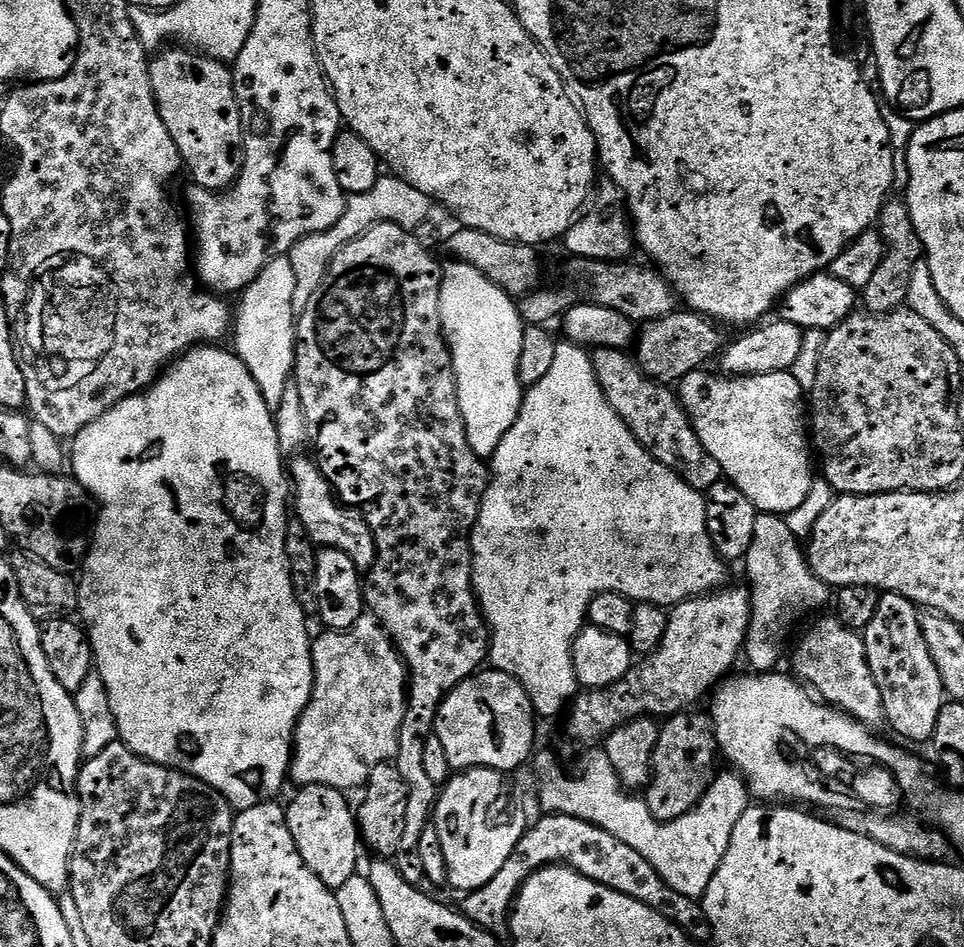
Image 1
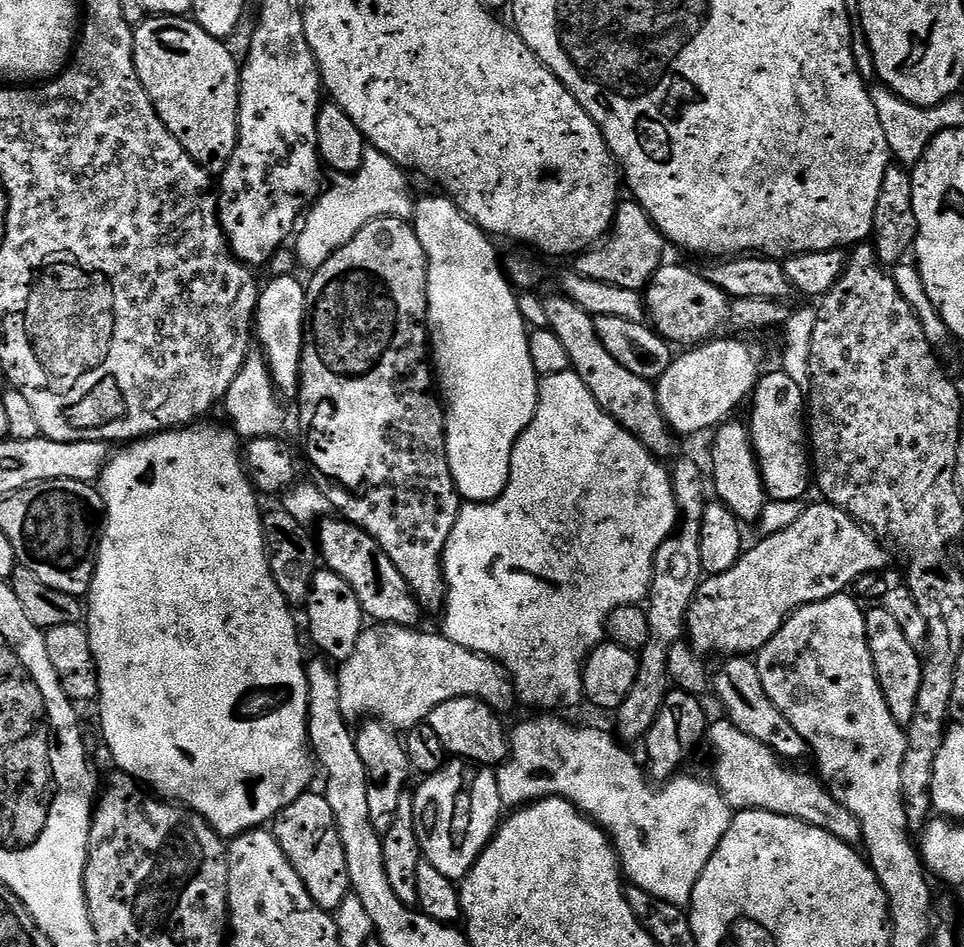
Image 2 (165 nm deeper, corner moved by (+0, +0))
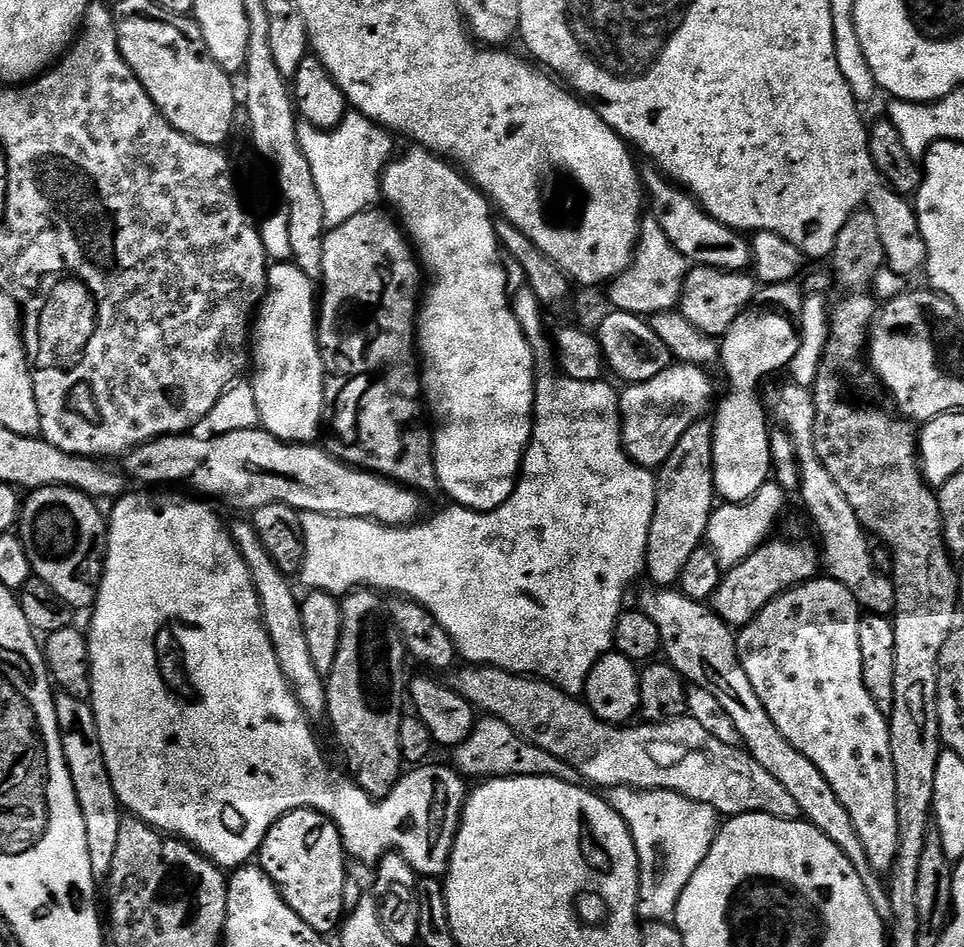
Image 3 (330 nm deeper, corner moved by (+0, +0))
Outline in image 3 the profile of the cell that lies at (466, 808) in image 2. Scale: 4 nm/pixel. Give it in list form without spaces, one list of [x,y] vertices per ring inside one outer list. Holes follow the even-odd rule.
[[[138,490],[138,491],[142,491],[142,492],[132,492],[132,491],[129,491],[129,492],[128,492],[128,493],[127,493],[127,494],[125,494],[125,495],[123,495],[123,496],[121,496],[121,497],[119,497],[119,499],[117,499],[117,500],[116,500],[116,501],[115,501],[115,503],[113,503],[113,504],[112,504],[112,505],[111,505],[111,508],[112,508],[112,507],[113,507],[113,508],[112,508],[112,516],[111,516],[111,512],[110,512],[110,515],[109,515],[109,516],[108,516],[108,517],[107,517],[107,520],[106,520],[106,544],[107,544],[107,540],[108,540],[108,556],[107,556],[107,552],[106,552],[106,555],[105,555],[105,556],[104,556],[104,557],[103,557],[103,560],[102,560],[102,575],[101,575],[101,576],[100,576],[100,577],[99,577],[99,580],[98,580],[98,591],[97,591],[97,594],[96,594],[96,603],[95,603],[95,605],[94,605],[94,607],[93,607],[93,608],[92,608],[92,609],[91,609],[91,612],[90,612],[90,615],[92,615],[92,629],[90,629],[90,630],[89,630],[89,629],[87,629],[87,632],[86,632],[86,635],[87,635],[87,637],[88,637],[88,660],[89,660],[89,661],[90,661],[90,662],[91,662],[91,664],[92,664],[92,694],[91,694],[91,697],[90,697],[90,703],[91,703],[91,705],[92,705],[92,713],[93,713],[93,714],[94,714],[94,718],[95,718],[95,719],[96,719],[96,725],[97,725],[97,726],[98,726],[98,738],[99,738],[99,739],[100,739],[100,745],[101,745],[101,746],[102,746],[102,754],[103,754],[103,755],[104,755],[104,761],[105,761],[105,762],[106,762],[106,770],[107,770],[107,771],[108,771],[108,773],[109,773],[109,774],[110,774],[110,782],[111,782],[111,783],[112,783],[112,785],[113,785],[113,786],[114,786],[114,794],[115,794],[115,795],[116,795],[116,796],[117,796],[117,797],[118,797],[118,799],[119,799],[119,800],[120,800],[120,807],[121,807],[121,809],[124,809],[124,810],[127,810],[127,811],[128,811],[128,808],[129,808],[129,810],[130,810],[130,811],[132,811],[132,812],[129,812],[129,813],[131,813],[131,815],[132,815],[132,816],[133,816],[133,817],[135,817],[135,819],[138,819],[138,820],[145,820],[145,822],[147,822],[147,823],[148,823],[148,825],[150,825],[150,827],[151,827],[151,828],[157,828],[157,830],[158,830],[158,831],[160,831],[160,832],[166,832],[166,833],[168,833],[168,835],[170,835],[170,836],[174,836],[174,837],[176,837],[176,839],[177,839],[177,840],[185,840],[185,842],[187,842],[187,844],[191,844],[191,845],[192,845],[192,847],[194,847],[194,848],[197,848],[197,849],[198,849],[198,850],[199,850],[199,851],[200,851],[200,852],[201,852],[201,853],[202,853],[202,855],[203,855],[203,856],[205,856],[205,858],[207,858],[207,860],[213,860],[213,861],[214,861],[214,862],[215,862],[215,864],[216,864],[216,865],[217,865],[217,866],[219,866],[219,868],[221,868],[221,870],[235,870],[235,869],[237,869],[237,868],[239,868],[239,867],[241,867],[241,866],[244,866],[244,865],[247,865],[247,864],[248,864],[248,863],[249,863],[249,861],[251,861],[251,860],[248,860],[248,859],[250,859],[250,858],[251,858],[251,856],[252,856],[252,859],[253,859],[253,857],[255,857],[255,856],[256,856],[256,855],[257,855],[257,853],[259,853],[259,850],[260,850],[260,844],[261,844],[261,842],[262,842],[262,841],[264,841],[264,839],[265,839],[265,838],[266,838],[266,834],[267,834],[267,833],[268,833],[268,831],[269,831],[269,830],[270,830],[270,826],[271,826],[271,825],[272,825],[272,823],[274,823],[274,821],[276,821],[276,820],[277,820],[277,819],[278,819],[278,818],[282,818],[282,817],[283,817],[283,816],[285,816],[285,815],[286,815],[286,813],[287,813],[287,812],[293,812],[293,811],[294,811],[294,810],[298,810],[298,809],[299,809],[299,808],[313,808],[313,809],[314,809],[314,810],[318,810],[318,811],[319,811],[319,812],[320,812],[320,813],[322,813],[322,814],[323,814],[323,815],[324,815],[324,816],[328,816],[328,817],[330,817],[330,818],[331,818],[331,819],[332,819],[332,820],[333,820],[333,822],[335,822],[335,824],[336,824],[336,829],[337,829],[337,830],[339,830],[339,831],[340,831],[340,837],[342,837],[342,838],[343,838],[343,839],[344,839],[344,850],[345,850],[345,853],[347,853],[347,855],[348,855],[348,856],[349,856],[349,857],[351,857],[351,859],[352,859],[352,856],[353,856],[353,858],[354,858],[354,859],[356,859],[356,860],[361,860],[361,862],[362,862],[362,863],[364,863],[364,864],[368,864],[368,866],[372,866],[372,865],[375,865],[375,863],[376,863],[376,861],[378,861],[378,860],[381,860],[381,859],[382,859],[382,857],[384,857],[384,855],[385,855],[385,854],[386,854],[386,853],[388,853],[388,852],[399,852],[399,853],[400,853],[400,856],[401,856],[401,857],[402,857],[402,858],[406,858],[406,862],[410,862],[410,866],[411,866],[411,867],[412,867],[412,869],[414,869],[414,870],[415,870],[415,872],[416,872],[416,874],[417,874],[417,877],[420,877],[420,878],[440,878],[440,877],[443,877],[443,875],[444,875],[444,873],[445,873],[445,871],[446,871],[446,865],[447,865],[447,862],[448,862],[448,859],[449,859],[449,858],[450,858],[450,854],[451,854],[451,853],[452,853],[452,843],[454,843],[454,841],[455,841],[455,840],[456,840],[456,831],[458,831],[458,829],[459,829],[459,828],[460,828],[460,814],[461,814],[461,812],[463,812],[463,811],[464,811],[464,802],[465,802],[465,799],[466,799],[466,787],[465,787],[465,788],[464,788],[464,784],[466,784],[466,780],[465,780],[465,777],[463,777],[463,776],[461,776],[461,775],[460,775],[460,773],[459,773],[459,772],[457,772],[457,771],[456,771],[456,769],[455,769],[455,768],[453,768],[453,767],[451,767],[451,766],[449,766],[449,765],[448,765],[448,764],[447,764],[447,763],[444,763],[444,764],[445,764],[445,765],[444,765],[444,764],[440,764],[440,765],[436,765],[436,764],[424,764],[424,763],[421,763],[421,764],[420,764],[420,765],[419,765],[419,766],[416,766],[416,767],[420,767],[420,766],[421,766],[421,768],[416,768],[416,769],[414,769],[414,770],[413,770],[413,772],[408,772],[408,771],[405,771],[405,772],[404,772],[404,773],[403,773],[403,775],[401,775],[401,777],[400,777],[400,779],[399,779],[399,780],[397,780],[397,781],[396,781],[396,783],[395,783],[395,784],[393,784],[393,785],[392,785],[392,787],[391,787],[391,788],[389,788],[389,790],[388,790],[388,795],[386,795],[386,796],[381,796],[381,797],[379,797],[379,799],[376,799],[376,798],[373,798],[373,797],[371,797],[371,796],[369,796],[369,795],[368,795],[368,793],[367,793],[367,792],[365,792],[365,791],[364,791],[364,789],[363,789],[363,788],[361,788],[361,787],[360,787],[360,785],[359,785],[359,784],[357,784],[357,783],[356,783],[356,781],[355,781],[355,779],[353,779],[353,777],[352,777],[352,776],[351,776],[351,775],[348,775],[348,776],[343,776],[343,774],[342,774],[342,773],[340,773],[340,772],[339,772],[339,770],[338,770],[338,769],[336,769],[336,768],[331,768],[331,766],[330,766],[330,765],[328,765],[328,760],[327,760],[327,758],[326,758],[326,757],[324,757],[324,752],[323,752],[323,750],[322,750],[322,749],[320,749],[320,744],[319,744],[319,742],[318,742],[318,741],[316,741],[316,736],[315,736],[315,734],[314,734],[314,733],[312,733],[312,728],[311,728],[311,726],[312,726],[312,727],[313,727],[313,725],[312,725],[312,724],[311,724],[311,723],[310,723],[310,720],[309,720],[309,717],[307,717],[307,716],[305,716],[305,715],[304,715],[304,708],[303,708],[303,707],[302,707],[302,705],[300,705],[300,703],[299,703],[299,702],[298,702],[298,701],[296,701],[296,696],[295,696],[295,695],[294,695],[294,694],[293,694],[293,693],[292,693],[292,687],[291,687],[291,685],[289,685],[289,684],[288,684],[288,683],[287,683],[287,682],[286,682],[286,678],[285,678],[285,677],[284,677],[284,675],[283,675],[283,674],[282,674],[282,666],[278,666],[278,658],[277,658],[277,657],[276,657],[276,655],[275,655],[275,654],[274,654],[274,646],[273,646],[273,645],[272,645],[272,643],[271,643],[271,642],[270,642],[270,634],[269,634],[269,633],[268,633],[268,631],[267,631],[267,630],[266,630],[266,626],[265,626],[265,625],[264,625],[264,615],[263,615],[263,614],[262,614],[262,606],[261,606],[261,605],[260,605],[260,599],[259,599],[259,598],[258,598],[258,594],[257,594],[257,593],[256,593],[256,587],[255,587],[255,586],[254,586],[254,582],[253,582],[253,581],[252,581],[252,579],[251,579],[251,578],[250,578],[250,570],[249,570],[249,569],[248,569],[248,567],[247,567],[247,566],[246,566],[246,562],[245,562],[245,561],[244,561],[244,559],[243,559],[243,558],[242,558],[242,554],[241,554],[241,553],[240,553],[240,551],[238,551],[238,550],[237,550],[237,549],[236,549],[236,544],[235,544],[235,543],[234,543],[234,542],[233,542],[233,541],[232,541],[232,534],[231,534],[231,531],[229,531],[229,529],[228,529],[228,528],[227,528],[227,527],[226,527],[226,524],[225,524],[225,528],[224,528],[224,524],[223,524],[223,522],[222,522],[222,521],[220,521],[220,516],[219,516],[219,514],[218,514],[218,513],[216,513],[216,512],[215,512],[215,510],[214,510],[214,509],[212,509],[212,508],[211,508],[211,506],[210,506],[210,505],[208,505],[208,504],[203,504],[203,502],[204,502],[204,503],[208,503],[208,502],[205,502],[205,501],[204,501],[204,500],[203,500],[203,499],[200,499],[200,500],[201,500],[201,501],[200,501],[200,500],[183,500],[183,498],[182,498],[182,497],[180,497],[180,496],[151,496],[151,494],[150,494],[150,493],[148,493],[148,492],[151,492],[151,491],[148,491],[148,490]]]

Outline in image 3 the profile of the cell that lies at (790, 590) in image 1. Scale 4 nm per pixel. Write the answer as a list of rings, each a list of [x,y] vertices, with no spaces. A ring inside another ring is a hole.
[[[793,281],[771,284],[757,291],[757,298],[744,308],[742,314],[731,323],[720,340],[720,368],[728,375],[728,394],[721,400],[712,416],[712,468],[715,474],[717,495],[729,504],[744,504],[769,481],[772,474],[771,431],[763,399],[758,398],[758,388],[767,376],[791,367],[800,345],[799,325],[794,317],[803,307],[801,287]]]

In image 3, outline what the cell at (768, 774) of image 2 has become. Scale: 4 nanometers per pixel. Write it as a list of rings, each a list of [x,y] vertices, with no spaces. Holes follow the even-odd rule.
[[[457,667],[451,673],[452,680],[450,679],[451,688],[459,696],[465,696],[473,708],[510,725],[525,740],[569,764],[581,781],[589,780],[584,782],[589,785],[597,784],[592,785],[597,789],[639,788],[642,792],[653,792],[661,788],[667,792],[682,794],[696,804],[708,804],[724,818],[740,816],[744,812],[761,812],[783,820],[794,820],[800,816],[798,802],[790,798],[789,792],[782,787],[782,782],[778,782],[778,778],[773,778],[766,770],[762,770],[762,766],[758,766],[758,762],[743,747],[722,746],[722,742],[718,742],[718,738],[709,734],[699,722],[694,722],[692,716],[685,714],[677,720],[668,720],[665,724],[640,722],[637,728],[608,724],[594,715],[583,699],[563,692],[558,685],[547,680],[530,675],[516,675],[497,667],[463,667]]]

